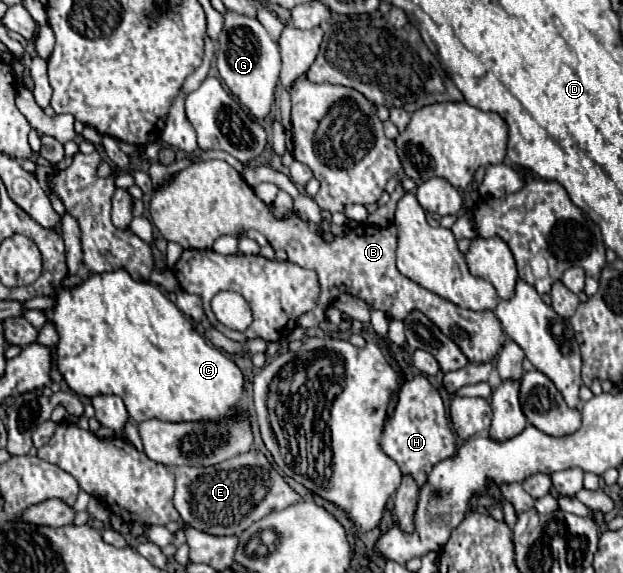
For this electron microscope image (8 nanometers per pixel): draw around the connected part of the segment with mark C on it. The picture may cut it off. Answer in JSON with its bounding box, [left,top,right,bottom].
[52,268,244,422]

